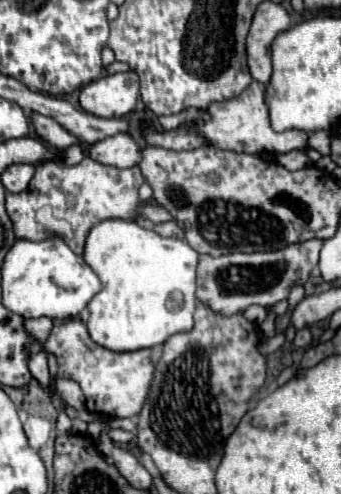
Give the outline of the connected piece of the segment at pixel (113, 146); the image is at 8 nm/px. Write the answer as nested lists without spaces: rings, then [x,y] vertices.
[[[117,133],[117,137],[107,137],[105,141],[93,143],[89,157],[105,165],[129,169],[139,165],[143,155],[139,143],[129,133]]]

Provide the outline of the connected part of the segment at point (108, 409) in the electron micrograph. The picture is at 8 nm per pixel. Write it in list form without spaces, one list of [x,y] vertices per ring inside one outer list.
[[[69,319],[59,327],[53,327],[45,341],[45,351],[53,353],[57,359],[57,377],[73,379],[79,383],[87,399],[87,411],[99,415],[103,413],[107,417],[135,417],[143,409],[155,373],[153,349],[137,349],[123,353],[105,349],[89,337],[87,327],[81,319]]]

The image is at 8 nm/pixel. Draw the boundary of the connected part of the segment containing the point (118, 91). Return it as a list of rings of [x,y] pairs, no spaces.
[[[137,73],[105,75],[81,89],[79,105],[97,117],[123,117],[127,115],[139,97]]]

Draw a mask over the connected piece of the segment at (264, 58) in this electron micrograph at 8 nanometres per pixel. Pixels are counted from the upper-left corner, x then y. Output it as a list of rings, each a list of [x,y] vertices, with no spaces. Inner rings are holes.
[[[263,1],[257,7],[247,35],[247,67],[255,81],[269,83],[271,77],[269,45],[277,33],[289,29],[290,26],[290,16],[279,3]]]

